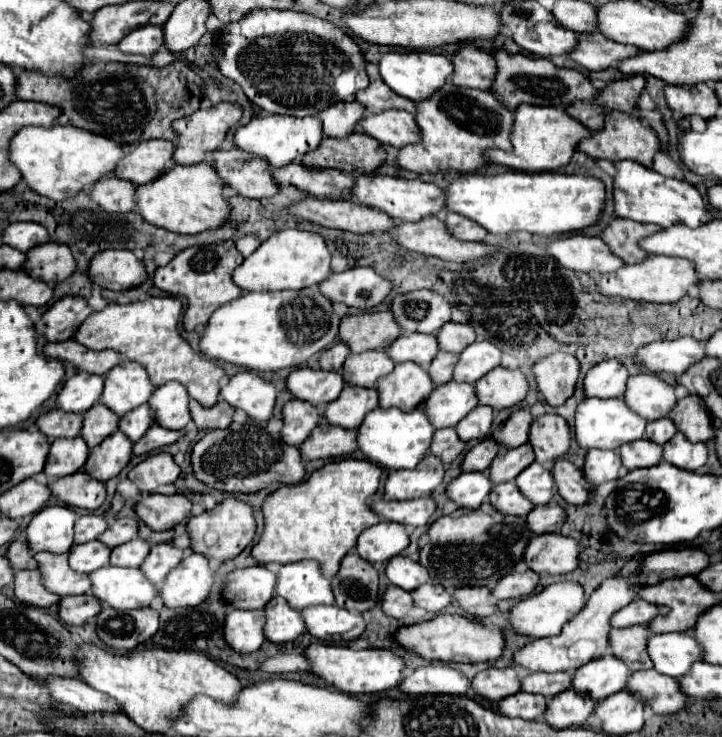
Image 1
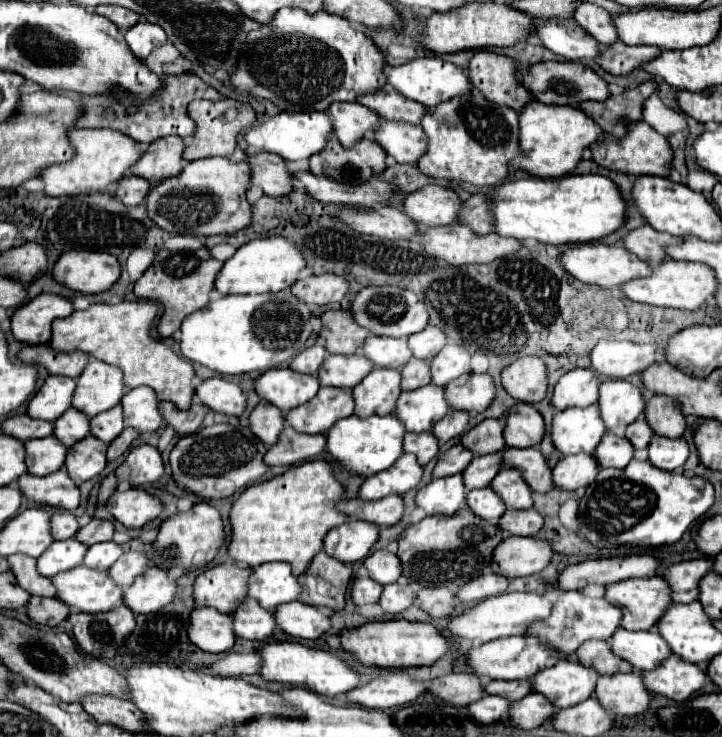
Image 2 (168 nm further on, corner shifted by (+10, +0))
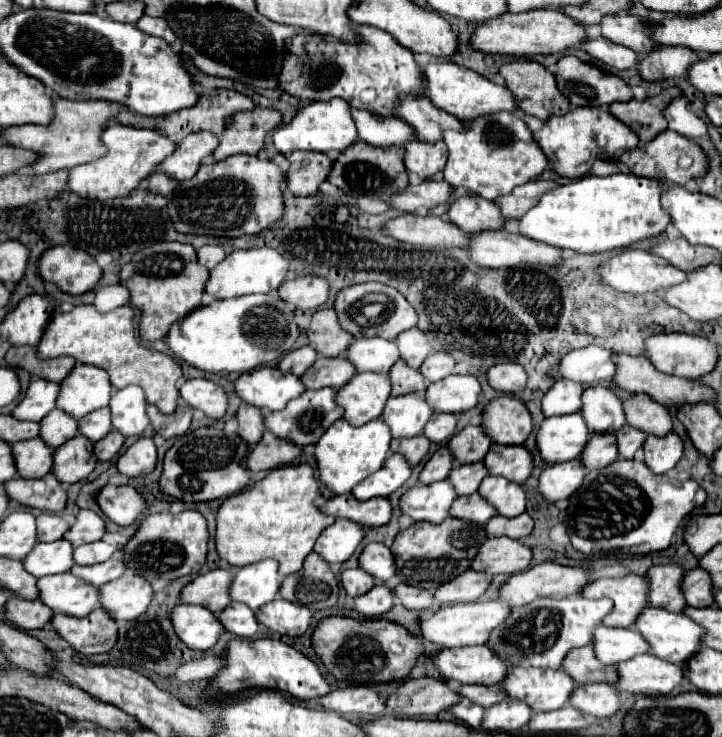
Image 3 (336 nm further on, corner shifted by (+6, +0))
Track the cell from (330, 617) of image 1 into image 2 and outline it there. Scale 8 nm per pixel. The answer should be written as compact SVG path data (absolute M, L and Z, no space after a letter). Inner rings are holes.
M285 603L285 607L279 607L275 611L279 627L293 635L303 639L319 639L331 629L331 619L323 615L317 607L307 603Z

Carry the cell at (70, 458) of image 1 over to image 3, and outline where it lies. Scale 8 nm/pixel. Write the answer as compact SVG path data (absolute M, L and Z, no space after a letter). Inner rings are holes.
M41 437L29 441L17 441L11 445L17 473L25 479L39 479L53 467L53 449L49 449Z

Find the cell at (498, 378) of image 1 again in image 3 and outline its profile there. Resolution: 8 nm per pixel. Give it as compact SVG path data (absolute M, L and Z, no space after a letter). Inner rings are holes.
M449 375L427 387L425 401L437 413L461 413L477 405L479 393L475 375Z

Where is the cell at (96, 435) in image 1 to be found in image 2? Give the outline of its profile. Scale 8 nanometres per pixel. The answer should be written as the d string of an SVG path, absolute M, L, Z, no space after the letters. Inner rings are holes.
M71 407L69 411L65 411L65 415L61 415L61 419L55 421L53 435L61 439L65 447L73 447L77 441L89 435L89 417L83 411Z

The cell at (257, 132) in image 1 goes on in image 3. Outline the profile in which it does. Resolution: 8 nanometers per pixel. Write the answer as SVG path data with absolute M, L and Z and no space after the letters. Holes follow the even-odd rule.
M329 99L329 101L315 101L303 107L291 123L281 125L273 131L273 143L283 155L291 155L293 151L321 151L333 157L339 157L349 145L357 141L357 127L351 117L351 105L345 99Z

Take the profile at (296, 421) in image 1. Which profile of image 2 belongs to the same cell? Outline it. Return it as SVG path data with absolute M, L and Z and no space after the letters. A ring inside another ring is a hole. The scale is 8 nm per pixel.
M261 401L253 413L251 413L251 429L253 433L267 445L275 445L279 441L279 435L285 427L285 413L275 407L273 403L267 403L267 401Z

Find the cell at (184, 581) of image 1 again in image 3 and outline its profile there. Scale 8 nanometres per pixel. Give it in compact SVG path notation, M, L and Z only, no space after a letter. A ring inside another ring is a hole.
M133 573L99 587L99 603L115 621L129 621L143 615L151 603L151 595L151 585Z

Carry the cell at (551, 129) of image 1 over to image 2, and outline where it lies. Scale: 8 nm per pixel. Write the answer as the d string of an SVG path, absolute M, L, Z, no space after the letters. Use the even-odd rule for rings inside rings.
M537 101L527 103L519 111L519 155L511 161L515 169L523 169L535 177L555 179L569 175L581 159L581 151L603 135L583 111L573 107L553 107Z

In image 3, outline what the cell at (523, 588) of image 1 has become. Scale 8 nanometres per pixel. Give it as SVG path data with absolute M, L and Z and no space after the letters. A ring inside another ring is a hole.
M463 571L457 575L457 579L451 579L449 583L443 583L435 591L435 601L441 605L449 603L461 603L461 601L477 601L479 595L483 595L489 587L489 577L485 573L477 571Z

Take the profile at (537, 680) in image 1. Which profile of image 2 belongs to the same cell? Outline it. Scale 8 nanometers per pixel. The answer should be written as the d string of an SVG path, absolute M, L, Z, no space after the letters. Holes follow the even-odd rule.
M493 679L485 685L489 695L501 695L507 697L509 701L519 701L525 695L533 691L533 681L531 679Z

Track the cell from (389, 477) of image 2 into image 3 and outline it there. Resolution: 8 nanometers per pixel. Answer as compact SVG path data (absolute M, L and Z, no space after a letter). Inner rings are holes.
M399 453L389 455L385 459L385 465L375 471L373 475L367 475L361 483L353 487L353 497L359 501L367 501L373 497L389 497L395 489L399 489L411 475L409 463L405 463L405 457Z

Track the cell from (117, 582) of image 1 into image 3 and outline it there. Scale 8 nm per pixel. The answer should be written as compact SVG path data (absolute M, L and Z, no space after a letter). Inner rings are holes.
M73 573L47 575L37 579L39 601L45 603L53 613L71 617L85 617L97 609L97 589Z

